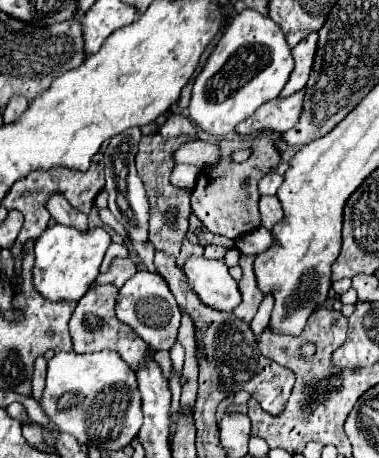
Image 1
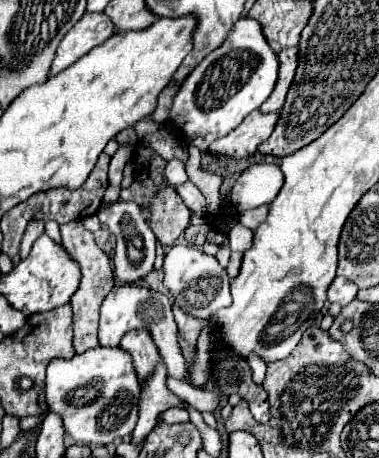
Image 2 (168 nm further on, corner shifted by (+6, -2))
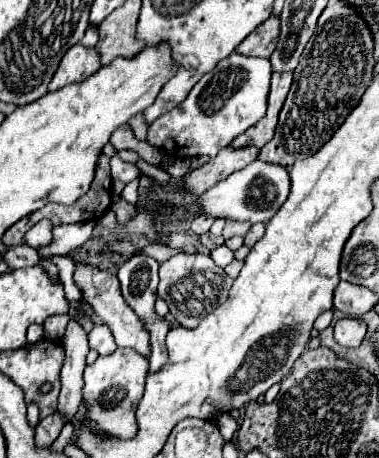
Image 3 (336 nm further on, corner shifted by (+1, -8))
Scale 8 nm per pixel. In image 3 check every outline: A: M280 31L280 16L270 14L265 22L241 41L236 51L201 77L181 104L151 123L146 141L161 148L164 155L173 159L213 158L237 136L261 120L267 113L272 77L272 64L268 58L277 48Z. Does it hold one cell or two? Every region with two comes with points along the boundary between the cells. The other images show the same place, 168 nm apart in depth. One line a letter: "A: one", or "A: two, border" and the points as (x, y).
A: two, border (235, 51), (244, 55), (255, 55), (267, 59)

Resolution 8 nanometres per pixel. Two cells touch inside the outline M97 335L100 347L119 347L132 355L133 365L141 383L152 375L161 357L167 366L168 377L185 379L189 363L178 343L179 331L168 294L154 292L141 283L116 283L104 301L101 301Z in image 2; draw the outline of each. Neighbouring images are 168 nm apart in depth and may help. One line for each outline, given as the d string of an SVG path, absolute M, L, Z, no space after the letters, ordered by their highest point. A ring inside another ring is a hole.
M116 283L104 301L101 301L97 330L100 347L119 347L124 333L133 329L149 331L160 357L167 366L168 377L185 379L189 363L185 360L178 343L179 331L173 315L173 304L168 294L154 292L141 283L136 285Z
M133 329L125 332L120 340L119 348L132 355L133 365L141 383L152 375L156 363L161 358L151 334L145 329Z

